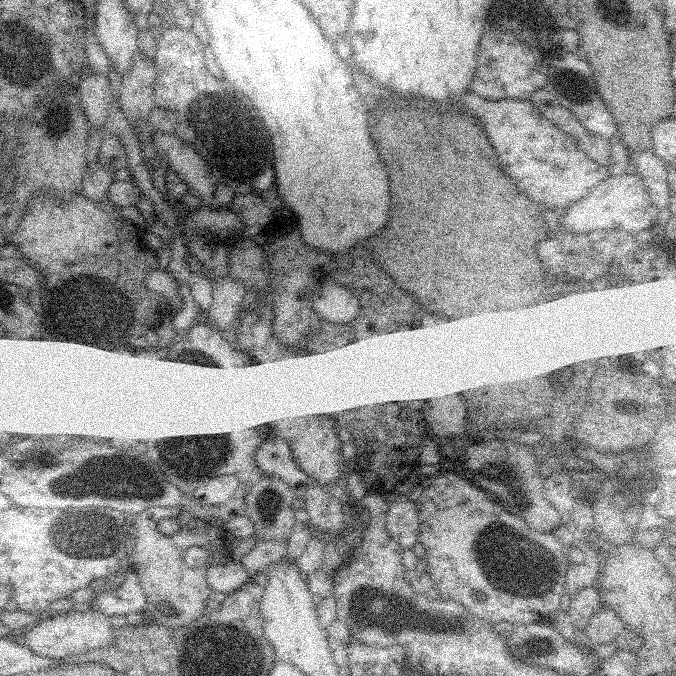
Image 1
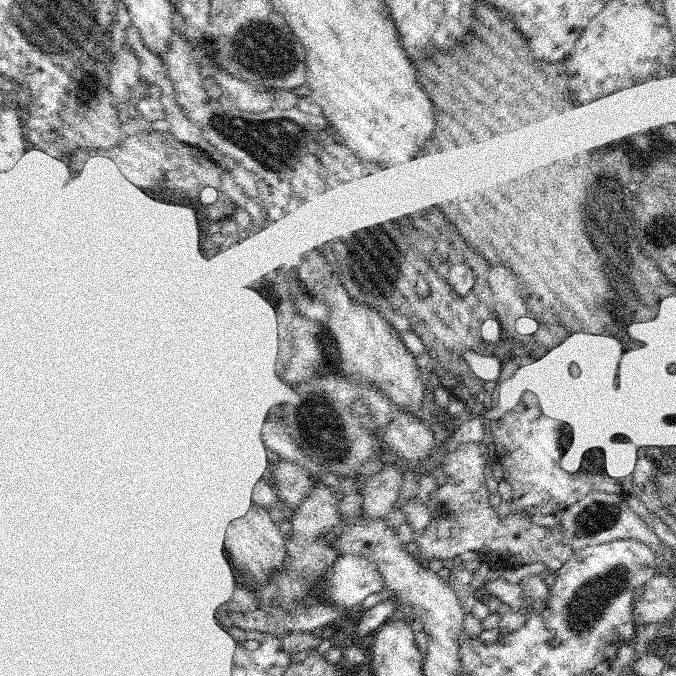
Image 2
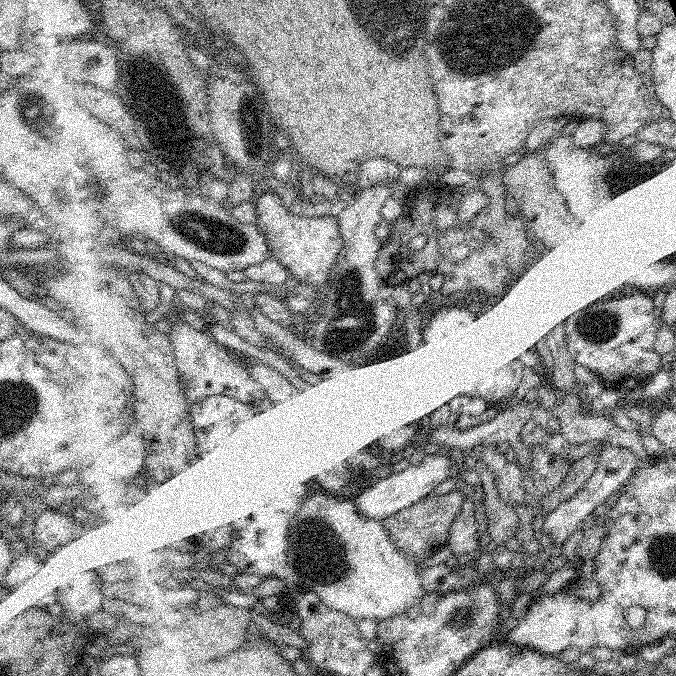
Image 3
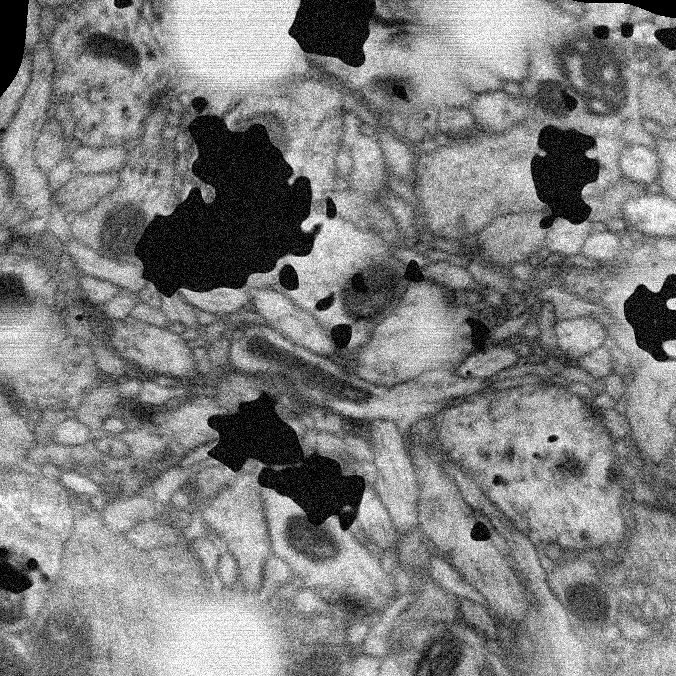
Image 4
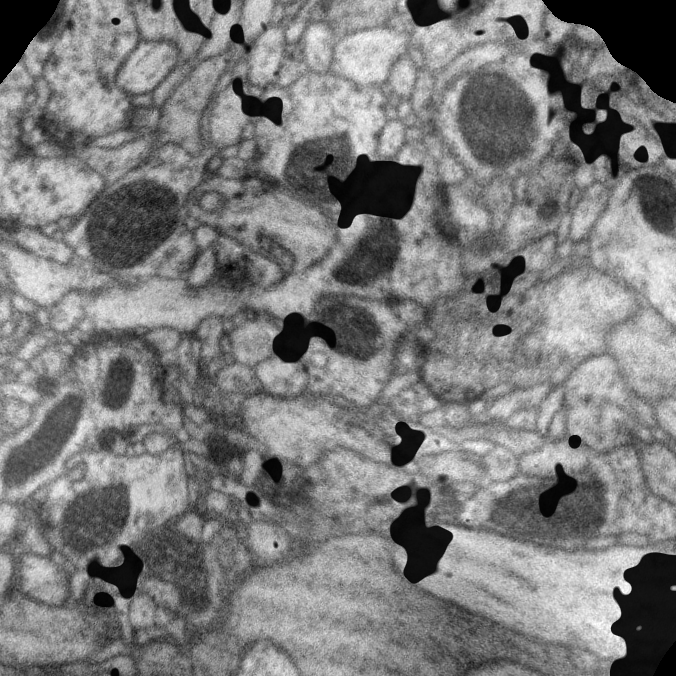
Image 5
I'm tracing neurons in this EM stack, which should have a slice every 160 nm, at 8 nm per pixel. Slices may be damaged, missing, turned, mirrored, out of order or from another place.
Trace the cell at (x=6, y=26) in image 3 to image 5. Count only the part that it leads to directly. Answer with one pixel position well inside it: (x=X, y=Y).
(x=665, y=474)

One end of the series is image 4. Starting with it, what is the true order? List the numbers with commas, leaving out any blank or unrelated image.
4, 3, 5, 1, 2

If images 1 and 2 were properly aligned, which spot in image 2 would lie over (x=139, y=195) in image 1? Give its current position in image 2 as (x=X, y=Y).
(x=183, y=113)

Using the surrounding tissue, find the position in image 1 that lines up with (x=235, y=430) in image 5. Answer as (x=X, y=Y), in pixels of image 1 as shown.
(x=352, y=451)

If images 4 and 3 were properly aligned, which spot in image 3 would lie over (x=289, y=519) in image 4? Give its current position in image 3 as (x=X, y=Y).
(x=255, y=246)

